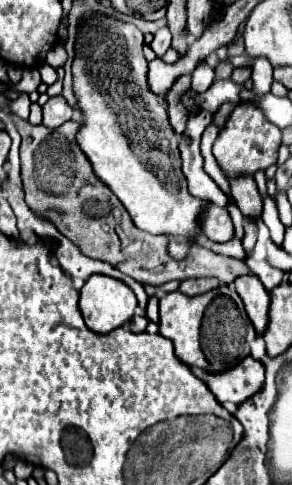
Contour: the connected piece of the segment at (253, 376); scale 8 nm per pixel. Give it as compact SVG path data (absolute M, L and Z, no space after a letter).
M248 356L232 370L220 374L204 374L204 378L218 402L240 406L242 402L246 402L246 398L252 398L258 390L262 390L264 366L262 362Z

